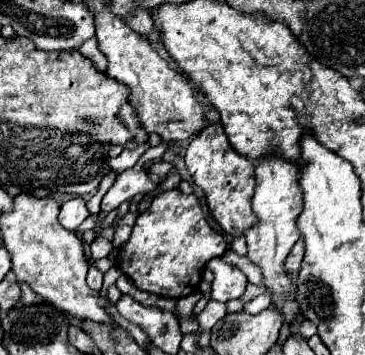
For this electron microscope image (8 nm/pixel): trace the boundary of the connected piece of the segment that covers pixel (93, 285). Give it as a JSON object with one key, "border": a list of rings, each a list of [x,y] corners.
{"border":[[[89,266],[89,274],[87,274],[87,284],[91,290],[99,292],[101,290],[101,284],[103,284],[103,274],[95,268],[95,266]]]}

